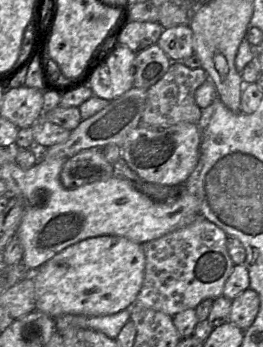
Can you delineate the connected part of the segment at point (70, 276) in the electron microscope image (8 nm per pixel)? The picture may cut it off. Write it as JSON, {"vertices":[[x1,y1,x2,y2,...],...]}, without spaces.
{"vertices":[[110,235,82,240,57,253,33,272,36,310,57,318,64,314,110,315,131,308,142,288,145,266,141,244]]}

